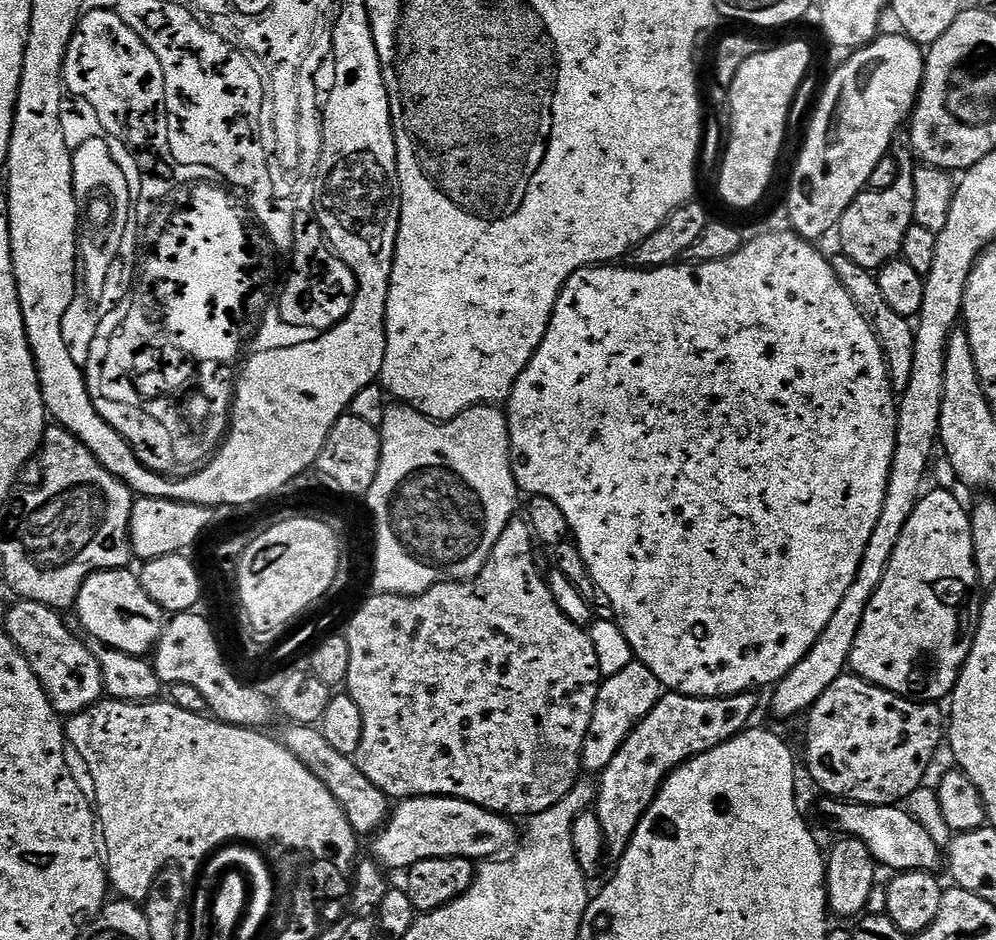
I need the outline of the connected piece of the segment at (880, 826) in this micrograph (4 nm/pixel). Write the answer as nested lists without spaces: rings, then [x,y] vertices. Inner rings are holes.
[[[859,805],[856,812],[855,835],[868,845],[872,859],[879,865],[890,868],[892,872],[904,871],[937,871],[938,862],[942,860],[942,852],[936,849],[932,836],[911,816],[903,812],[900,806]]]

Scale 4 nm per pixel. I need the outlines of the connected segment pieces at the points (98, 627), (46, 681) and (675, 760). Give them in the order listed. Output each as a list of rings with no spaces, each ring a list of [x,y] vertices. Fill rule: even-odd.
[[[105,568],[93,572],[82,586],[74,608],[80,611],[81,622],[92,635],[108,644],[109,649],[127,652],[129,656],[143,657],[151,653],[166,623],[164,609],[152,601],[140,584],[139,575],[128,568]]]
[[[23,598],[9,610],[12,624],[7,625],[8,635],[23,652],[28,664],[48,691],[48,697],[57,712],[80,712],[91,709],[105,695],[104,671],[100,669],[97,653],[92,653],[74,633],[68,629],[61,613],[37,600]]]
[[[669,691],[667,694],[661,695],[660,700],[654,706],[654,710],[650,710],[650,714],[646,714],[646,718],[640,721],[640,725],[633,730],[626,738],[626,742],[618,750],[618,754],[614,754],[614,758],[610,762],[610,766],[604,769],[598,780],[598,795],[594,801],[594,809],[596,808],[596,816],[600,819],[600,828],[605,832],[604,840],[608,845],[604,848],[604,856],[611,862],[619,862],[624,857],[624,852],[628,849],[628,844],[632,841],[632,836],[636,833],[636,827],[641,818],[644,817],[644,812],[660,792],[660,785],[667,779],[669,772],[674,768],[680,767],[685,760],[698,755],[699,752],[710,750],[714,746],[718,746],[722,742],[730,739],[731,736],[736,736],[737,733],[744,731],[753,723],[752,715],[756,712],[755,695],[741,694],[739,696],[682,696],[679,692]]]

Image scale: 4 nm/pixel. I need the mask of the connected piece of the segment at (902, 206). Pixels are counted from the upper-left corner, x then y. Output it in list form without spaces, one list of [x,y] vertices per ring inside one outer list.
[[[901,174],[890,186],[881,192],[865,190],[856,197],[850,207],[844,209],[838,225],[840,232],[839,251],[849,256],[858,266],[869,270],[882,268],[889,260],[899,257],[904,247],[904,235],[911,228],[912,203],[914,202],[914,186],[912,177]]]

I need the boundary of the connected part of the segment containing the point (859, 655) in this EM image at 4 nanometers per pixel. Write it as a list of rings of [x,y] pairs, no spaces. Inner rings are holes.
[[[925,491],[898,538],[898,546],[894,546],[894,554],[890,554],[888,569],[878,590],[866,606],[866,614],[854,638],[851,671],[899,696],[921,696],[924,702],[940,702],[943,696],[944,699],[951,697],[974,635],[974,616],[968,613],[968,595],[977,584],[969,509],[964,509],[952,492]]]

